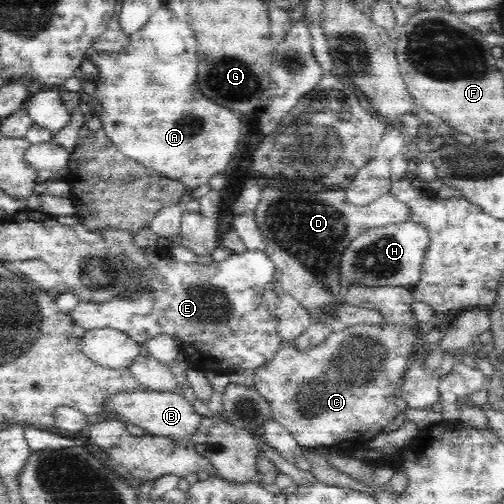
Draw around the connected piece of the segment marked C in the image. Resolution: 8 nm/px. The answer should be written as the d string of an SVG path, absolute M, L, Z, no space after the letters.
M359 325L332 330L326 340L306 352L300 352L293 342L282 342L280 352L272 362L254 371L253 386L268 400L274 419L301 447L348 446L376 436L388 428L402 411L395 395L397 385L405 376L415 351L414 339L420 330L402 325Z

